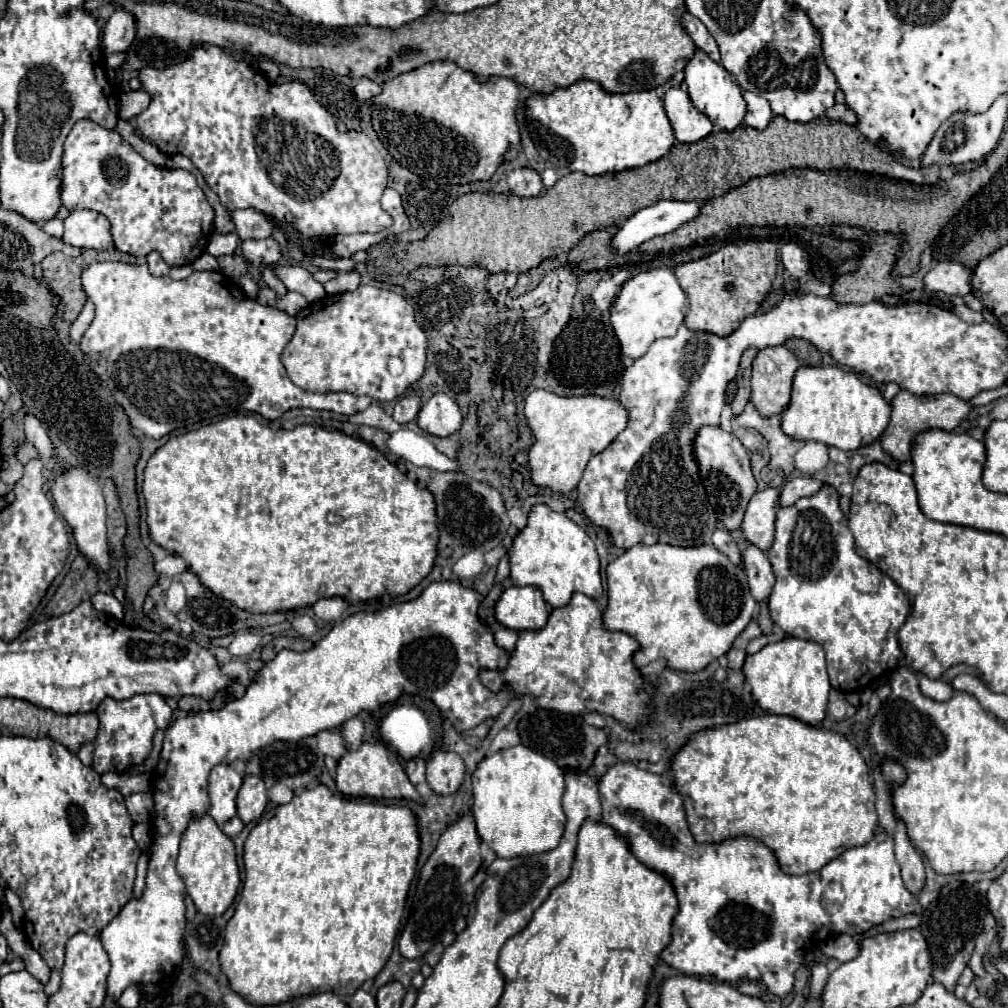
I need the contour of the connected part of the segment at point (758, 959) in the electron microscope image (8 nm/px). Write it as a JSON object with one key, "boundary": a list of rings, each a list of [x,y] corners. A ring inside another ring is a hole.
{"boundary":[[[617,762],[599,780],[599,794],[603,802],[603,822],[611,826],[617,836],[625,838],[641,864],[667,876],[675,888],[679,912],[673,918],[671,942],[663,950],[663,960],[683,974],[713,976],[729,984],[757,980],[783,1000],[793,990],[793,974],[803,964],[803,948],[817,940],[819,930],[821,940],[841,932],[853,936],[921,908],[919,898],[913,896],[901,880],[893,838],[881,830],[877,830],[871,842],[845,850],[819,872],[789,876],[781,872],[773,852],[759,840],[729,838],[721,844],[697,844],[689,832],[683,800],[677,794],[669,772],[659,776],[637,768],[633,762]]]}

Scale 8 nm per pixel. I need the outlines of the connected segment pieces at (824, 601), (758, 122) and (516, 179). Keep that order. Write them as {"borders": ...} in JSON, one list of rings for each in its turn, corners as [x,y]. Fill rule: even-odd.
{"borders":[[[[823,484],[813,496],[799,498],[793,506],[781,508],[777,512],[775,528],[775,542],[767,552],[777,578],[767,600],[773,622],[785,634],[817,642],[823,648],[831,686],[841,692],[865,690],[877,676],[895,670],[901,658],[897,632],[907,620],[911,604],[907,594],[901,592],[901,588],[889,580],[889,576],[885,576],[875,564],[863,560],[855,552],[855,542],[847,528],[847,518],[839,510],[837,490]]],[[[743,92],[743,98],[747,102],[747,114],[745,114],[745,124],[751,126],[751,128],[757,128],[757,130],[763,130],[771,118],[773,118],[773,112],[771,112],[771,106],[765,98],[753,94],[753,92]]],[[[515,168],[507,174],[507,182],[509,182],[509,190],[517,196],[539,196],[545,186],[541,182],[541,176],[537,170],[533,168]]]]}

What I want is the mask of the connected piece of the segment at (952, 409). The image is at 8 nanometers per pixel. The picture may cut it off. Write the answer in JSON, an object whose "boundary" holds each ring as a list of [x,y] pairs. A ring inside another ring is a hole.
{"boundary":[[[899,390],[899,394],[891,400],[893,416],[889,420],[887,430],[881,434],[881,446],[885,454],[895,458],[897,462],[905,462],[911,458],[911,444],[915,440],[915,434],[927,430],[927,428],[941,428],[941,430],[953,430],[963,418],[967,418],[971,404],[953,396],[953,394],[931,394],[931,396],[915,396],[909,390]]]}

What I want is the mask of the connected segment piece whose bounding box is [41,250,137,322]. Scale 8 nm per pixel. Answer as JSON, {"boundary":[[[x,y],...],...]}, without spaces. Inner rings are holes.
{"boundary":[[[83,250],[77,258],[65,256],[63,252],[53,252],[49,254],[43,262],[43,282],[47,284],[49,292],[59,300],[63,306],[63,320],[65,322],[75,322],[79,316],[83,304],[85,304],[85,294],[81,292],[81,264],[93,264],[97,260],[125,260],[125,262],[135,262],[137,258],[119,250]]]}

